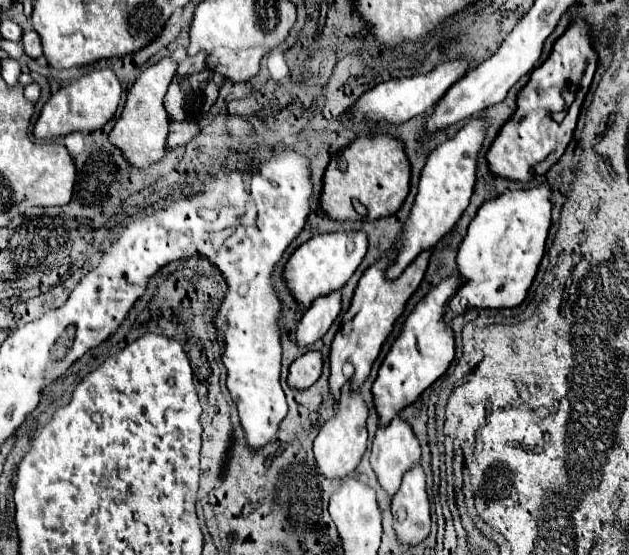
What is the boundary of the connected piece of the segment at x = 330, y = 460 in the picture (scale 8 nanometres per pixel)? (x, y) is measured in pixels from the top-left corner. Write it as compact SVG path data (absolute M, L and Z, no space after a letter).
M344 387L338 403L334 405L334 415L320 427L318 437L314 439L314 455L322 475L342 479L344 475L356 469L366 451L366 441L368 441L366 419L368 419L368 407L362 393L358 389Z

